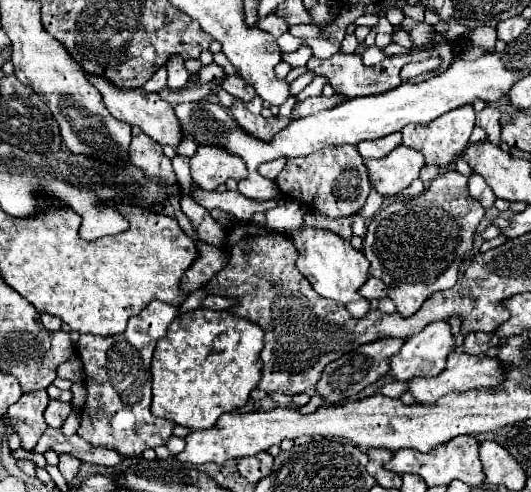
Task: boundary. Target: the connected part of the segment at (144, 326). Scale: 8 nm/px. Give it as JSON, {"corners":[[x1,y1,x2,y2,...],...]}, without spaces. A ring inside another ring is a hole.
{"corners":[[152,301,138,315,130,317,128,327,122,335,80,337,76,351,84,363,88,393,88,399,80,409,82,421,78,427,78,435,84,441,90,441,94,447,114,449,126,457,136,457,144,449,158,447,168,441,176,423,170,423,168,419,158,419,150,413,150,361,156,341,166,335,166,329,176,315,178,307,162,301]]}

